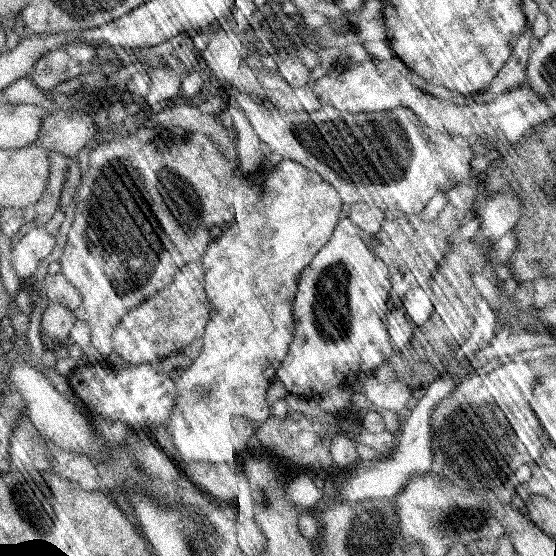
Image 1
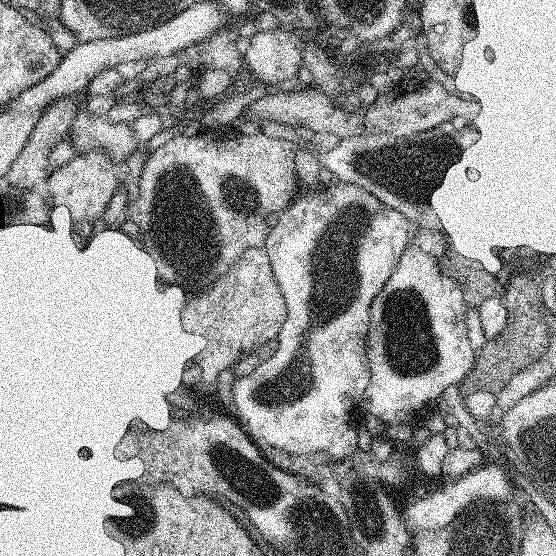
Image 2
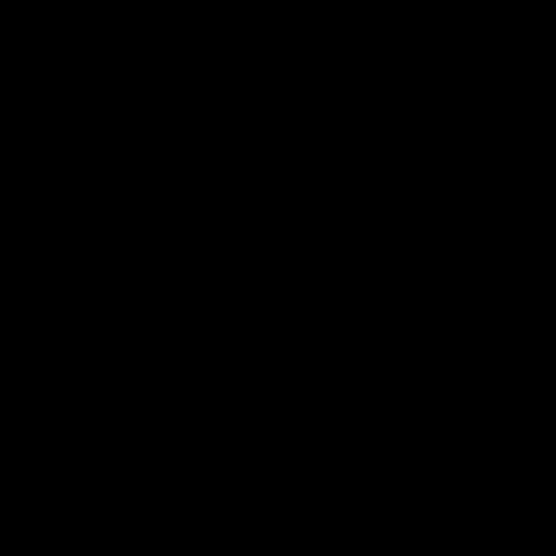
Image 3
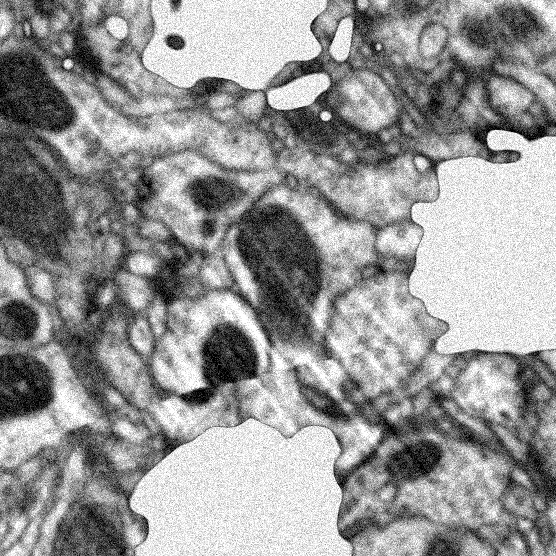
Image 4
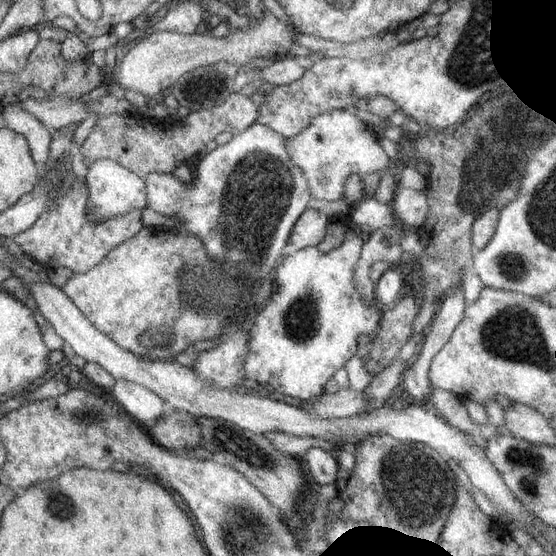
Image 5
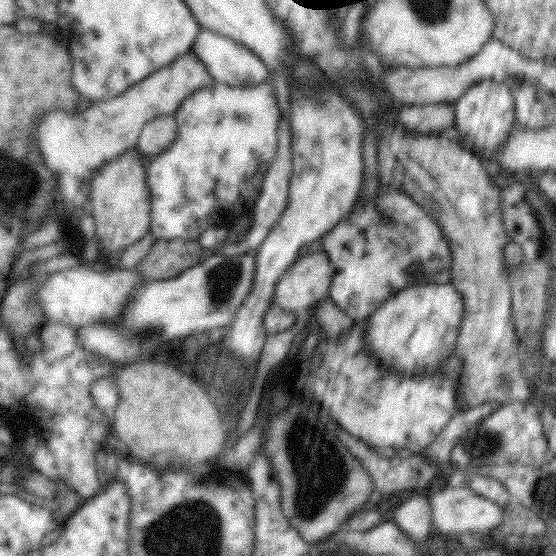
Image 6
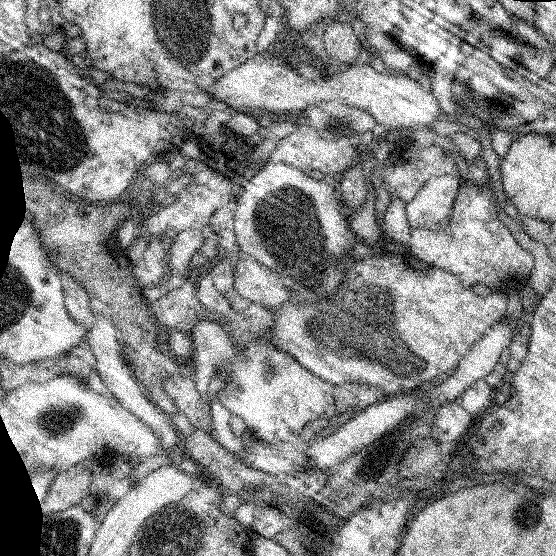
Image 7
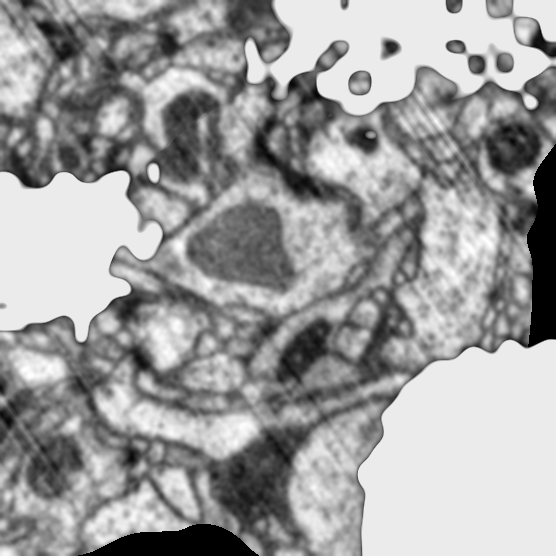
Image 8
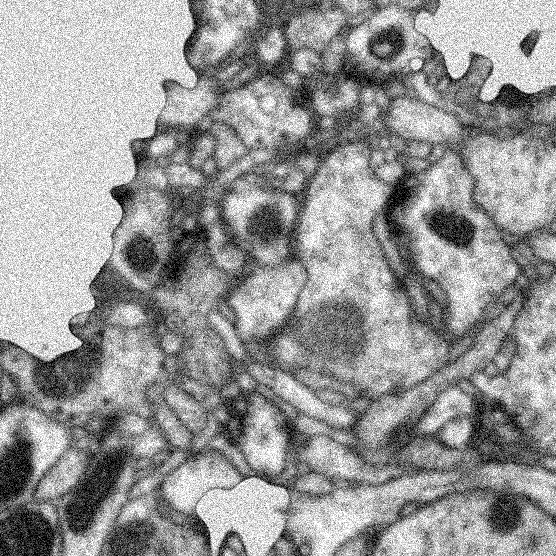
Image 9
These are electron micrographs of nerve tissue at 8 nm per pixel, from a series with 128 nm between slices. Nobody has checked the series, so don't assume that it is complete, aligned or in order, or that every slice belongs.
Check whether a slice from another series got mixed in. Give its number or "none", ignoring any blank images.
6

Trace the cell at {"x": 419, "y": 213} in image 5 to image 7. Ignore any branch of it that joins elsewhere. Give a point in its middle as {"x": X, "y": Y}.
{"x": 151, "y": 269}

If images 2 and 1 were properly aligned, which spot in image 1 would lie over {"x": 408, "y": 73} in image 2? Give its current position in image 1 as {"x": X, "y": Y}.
{"x": 357, "y": 51}

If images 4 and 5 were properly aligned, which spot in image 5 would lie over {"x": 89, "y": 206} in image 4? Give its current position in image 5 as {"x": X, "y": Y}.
{"x": 442, "y": 154}

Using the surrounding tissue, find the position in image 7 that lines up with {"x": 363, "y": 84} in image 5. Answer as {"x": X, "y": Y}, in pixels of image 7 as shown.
{"x": 171, "y": 143}

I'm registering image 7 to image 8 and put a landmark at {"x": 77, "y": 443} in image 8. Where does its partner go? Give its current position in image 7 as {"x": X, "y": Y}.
{"x": 188, "y": 517}

